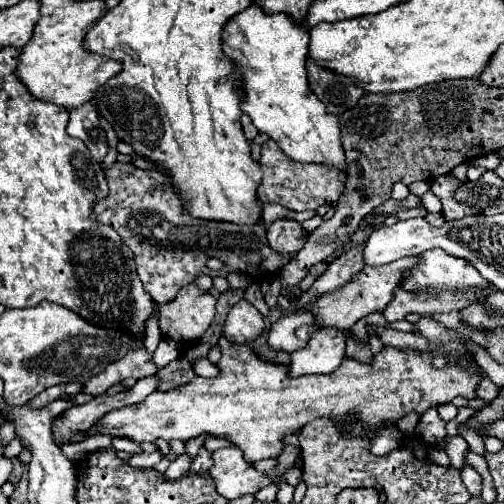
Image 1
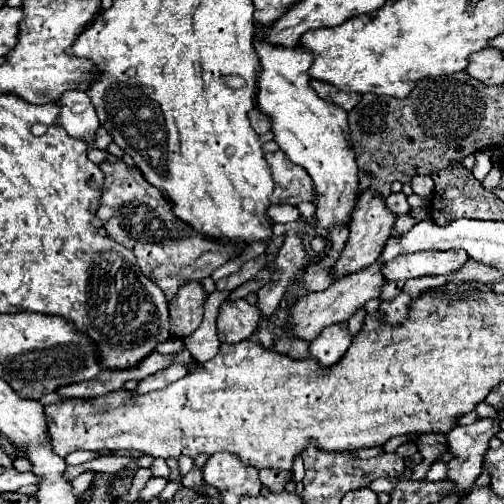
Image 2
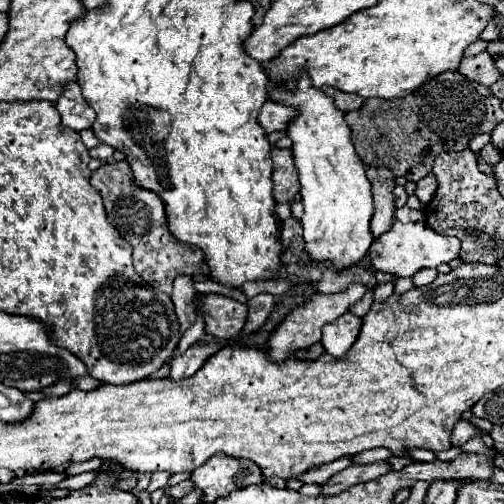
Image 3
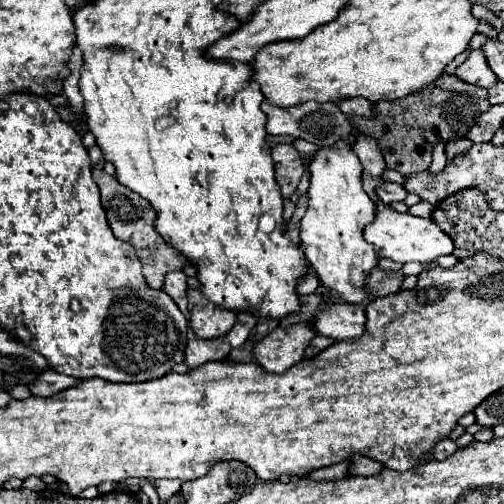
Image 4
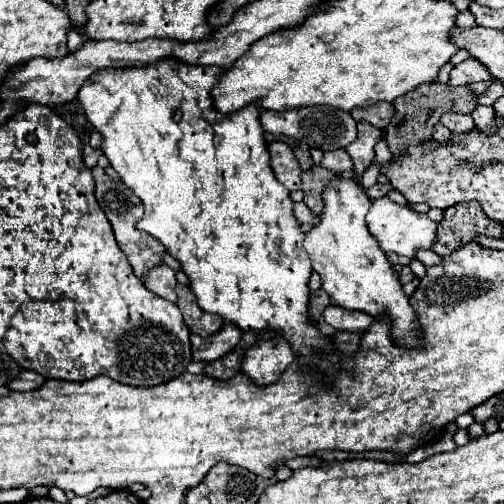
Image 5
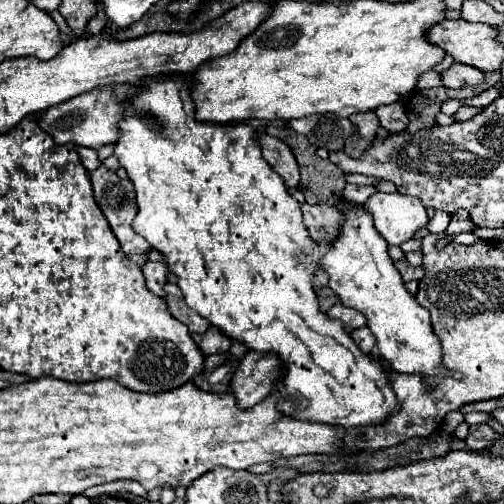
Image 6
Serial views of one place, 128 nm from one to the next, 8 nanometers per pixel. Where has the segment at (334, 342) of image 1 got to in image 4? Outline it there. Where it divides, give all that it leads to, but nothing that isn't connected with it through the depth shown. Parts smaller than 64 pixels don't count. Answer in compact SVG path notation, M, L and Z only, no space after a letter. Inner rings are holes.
M332 304L316 314L316 330L332 340L356 340L364 334L366 314L362 304Z

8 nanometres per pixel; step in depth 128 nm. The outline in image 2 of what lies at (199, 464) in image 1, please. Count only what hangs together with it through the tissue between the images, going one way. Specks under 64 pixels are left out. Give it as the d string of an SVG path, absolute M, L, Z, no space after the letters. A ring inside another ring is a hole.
M202 466L192 468L184 478L182 478L182 486L190 486L190 488L198 488L204 484L204 476L202 476Z

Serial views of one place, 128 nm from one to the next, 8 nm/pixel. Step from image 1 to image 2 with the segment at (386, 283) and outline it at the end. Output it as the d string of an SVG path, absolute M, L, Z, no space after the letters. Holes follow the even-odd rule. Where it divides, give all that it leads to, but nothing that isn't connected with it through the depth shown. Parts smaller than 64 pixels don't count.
M378 260L374 262L372 266L360 270L360 272L354 272L354 274L348 274L340 280L336 280L336 284L332 284L330 288L322 290L322 292L316 292L316 294L306 294L302 296L294 310L292 310L292 328L296 328L296 332L300 332L300 338L310 342L314 340L326 326L330 324L342 324L342 322L348 322L358 308L362 308L368 300L372 298L378 298L384 284L386 284L386 278L382 274L382 268L384 264Z

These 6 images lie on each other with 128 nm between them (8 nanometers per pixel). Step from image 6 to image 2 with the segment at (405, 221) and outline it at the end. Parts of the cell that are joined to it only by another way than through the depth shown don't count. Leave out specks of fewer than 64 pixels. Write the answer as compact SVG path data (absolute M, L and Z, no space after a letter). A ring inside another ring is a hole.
M416 252L400 256L384 264L384 276L390 282L406 282L410 278L432 276L432 274L452 274L460 270L470 256L466 252Z

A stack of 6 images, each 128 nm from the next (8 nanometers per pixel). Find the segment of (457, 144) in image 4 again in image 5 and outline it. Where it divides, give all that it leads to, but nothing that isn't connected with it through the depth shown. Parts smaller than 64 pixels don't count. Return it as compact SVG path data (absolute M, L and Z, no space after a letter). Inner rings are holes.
M444 114L440 122L446 128L450 128L452 132L456 132L456 134L468 134L474 128L472 118L470 116L464 116L464 114Z

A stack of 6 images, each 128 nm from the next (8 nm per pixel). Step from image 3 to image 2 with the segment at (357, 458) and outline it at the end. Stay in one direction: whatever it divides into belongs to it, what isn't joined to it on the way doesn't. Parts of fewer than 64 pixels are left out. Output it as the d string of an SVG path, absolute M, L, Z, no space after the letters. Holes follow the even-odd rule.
M415 434L401 435L391 438L383 445L384 452L394 453L396 449L405 442L414 441L417 438Z

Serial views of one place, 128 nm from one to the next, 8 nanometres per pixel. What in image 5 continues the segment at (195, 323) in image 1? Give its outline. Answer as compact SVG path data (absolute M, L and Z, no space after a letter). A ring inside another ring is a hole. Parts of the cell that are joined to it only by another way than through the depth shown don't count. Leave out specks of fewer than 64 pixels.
M162 264L160 268L154 268L152 274L148 274L144 278L144 284L148 290L156 292L158 296L170 300L170 302L178 302L178 296L176 296L176 286L178 286L178 280L176 280L176 272Z

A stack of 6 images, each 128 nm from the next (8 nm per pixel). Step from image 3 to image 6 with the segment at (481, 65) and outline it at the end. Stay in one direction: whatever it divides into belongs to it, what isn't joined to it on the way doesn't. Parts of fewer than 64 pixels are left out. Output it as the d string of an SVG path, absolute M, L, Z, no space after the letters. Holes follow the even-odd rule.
M454 62L446 72L442 72L442 82L446 88L464 88L464 86L476 86L484 80L484 72L472 66L464 66L460 62Z

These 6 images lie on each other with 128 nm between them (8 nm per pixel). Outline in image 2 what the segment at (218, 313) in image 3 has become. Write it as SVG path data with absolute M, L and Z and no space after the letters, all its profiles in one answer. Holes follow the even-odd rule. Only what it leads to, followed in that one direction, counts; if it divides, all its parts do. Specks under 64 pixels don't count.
M246 300L224 302L218 314L218 338L220 342L242 342L250 338L260 322L260 310Z

